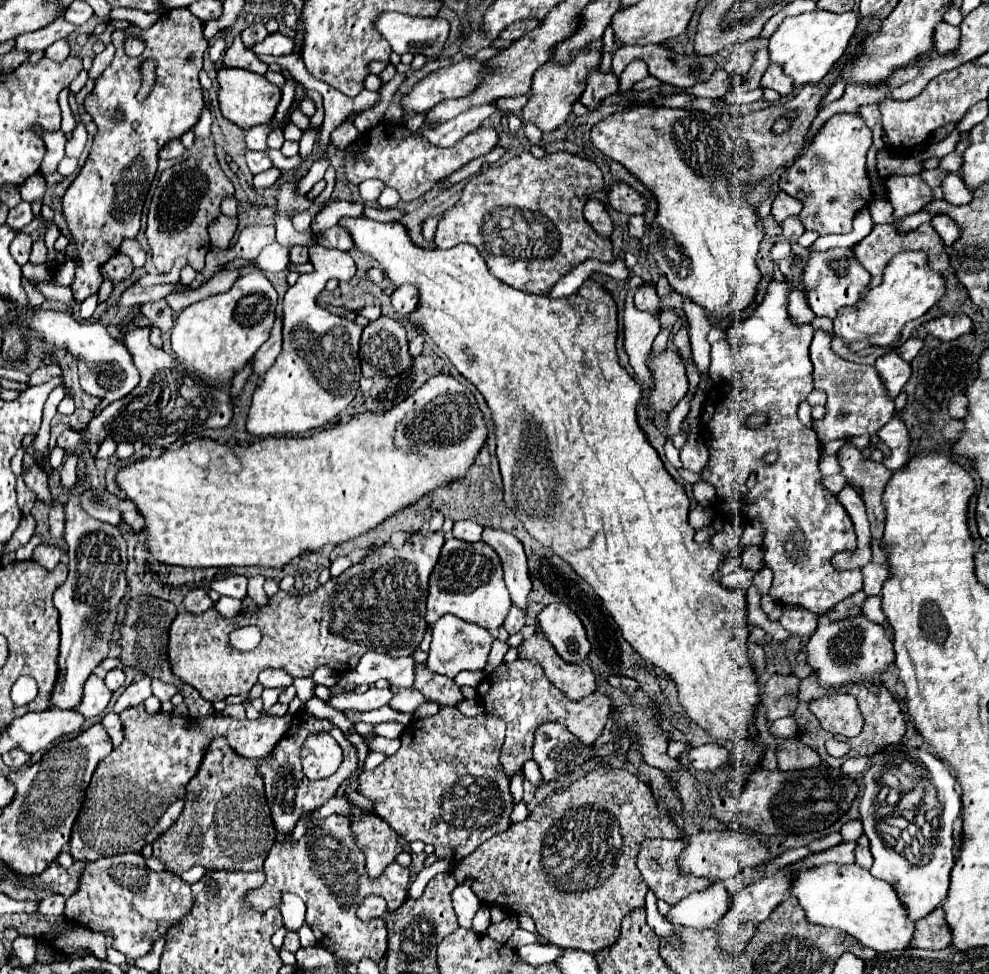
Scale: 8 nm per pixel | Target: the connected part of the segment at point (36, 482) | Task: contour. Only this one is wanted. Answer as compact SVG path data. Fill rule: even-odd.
M35 462L31 468L23 468L23 478L25 478L25 484L45 502L49 502L49 488L47 488L47 474L41 470L41 466Z

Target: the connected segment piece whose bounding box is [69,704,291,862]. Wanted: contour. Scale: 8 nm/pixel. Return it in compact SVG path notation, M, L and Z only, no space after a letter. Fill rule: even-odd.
M141 704L123 710L119 716L125 728L125 740L97 766L91 778L91 784L83 800L83 808L75 820L75 828L71 830L69 852L73 860L91 862L103 856L115 856L123 852L141 852L143 846L153 844L179 818L183 810L183 798L187 794L187 784L199 772L201 760L215 736L227 738L229 746L243 758L263 758L275 748L279 738L285 736L291 724L289 712L279 718L261 716L257 720L247 720L247 718L237 720L233 716L207 716L205 720L189 720L189 718L165 714L165 712L149 714L145 712Z

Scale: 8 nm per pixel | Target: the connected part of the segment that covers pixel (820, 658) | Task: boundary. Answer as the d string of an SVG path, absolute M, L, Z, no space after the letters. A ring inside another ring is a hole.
M859 616L855 620L839 620L819 626L807 644L809 666L813 666L819 682L827 686L841 686L847 680L871 678L881 682L881 674L887 670L893 656L891 632L885 626L873 624L869 618Z

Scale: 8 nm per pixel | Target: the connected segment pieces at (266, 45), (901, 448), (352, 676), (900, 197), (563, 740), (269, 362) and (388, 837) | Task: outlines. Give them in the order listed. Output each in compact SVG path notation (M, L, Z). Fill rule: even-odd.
M275 32L269 34L263 42L257 42L255 46L251 46L251 50L255 54L273 54L273 56L285 56L293 52L293 40Z
M893 418L889 424L885 424L877 432L877 436L891 450L889 460L885 460L883 464L893 472L903 468L903 464L907 464L909 460L909 436L907 436L905 424L901 422L901 418Z
M379 652L363 654L357 668L345 672L339 684L375 684L377 680L389 680L393 686L409 688L415 678L415 660L407 658L391 658Z
M887 176L883 180L887 200L893 206L893 226L897 228L899 234L907 234L903 228L899 228L899 220L903 220L909 214L921 212L923 206L933 202L933 192L931 188L919 180L919 176Z
M543 724L537 728L535 732L535 746L533 746L533 760L537 762L543 780L547 784L559 780L561 776L569 774L569 772L577 772L583 768L583 762L589 762L591 758L599 758L599 756L611 756L615 754L615 750L619 748L617 742L607 742L603 746L585 746L577 740L577 736L573 736L565 726L561 724Z
M279 314L279 316L275 318L275 326L273 326L273 330L271 330L269 340L267 340L267 342L263 344L263 348L259 348L259 352L253 356L253 372L255 372L255 374L265 374L265 372L273 366L277 354L281 352L281 328L283 328L283 318L281 318L281 314Z
M357 806L351 808L351 814L351 828L355 832L355 840L365 852L369 876L375 878L391 862L395 862L395 856L403 850L403 846L399 844L399 834L391 826L387 826L379 816L363 814Z

